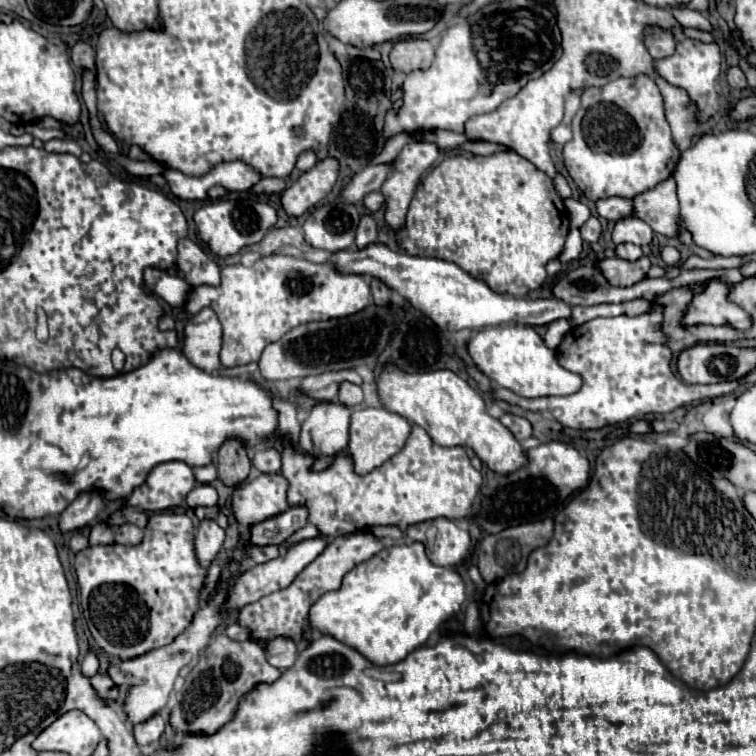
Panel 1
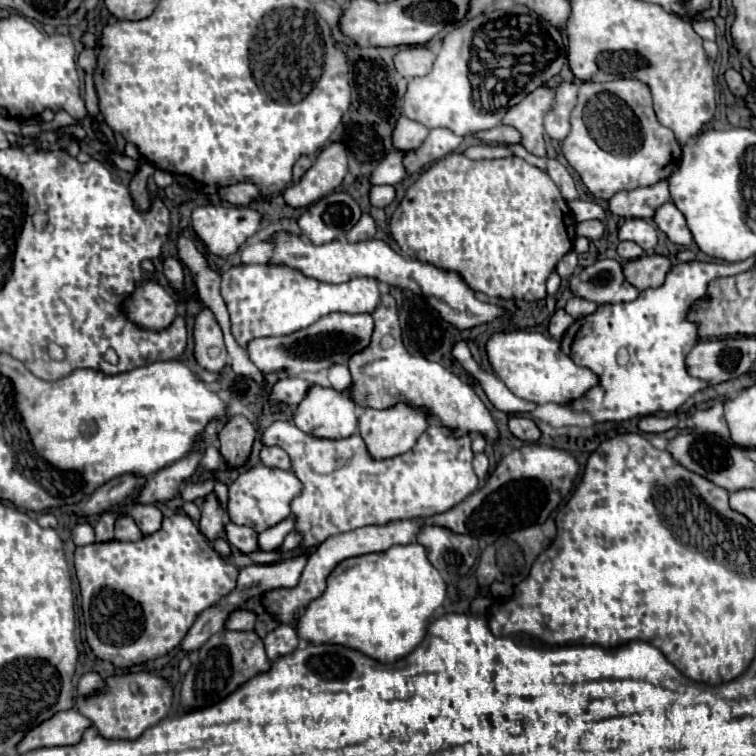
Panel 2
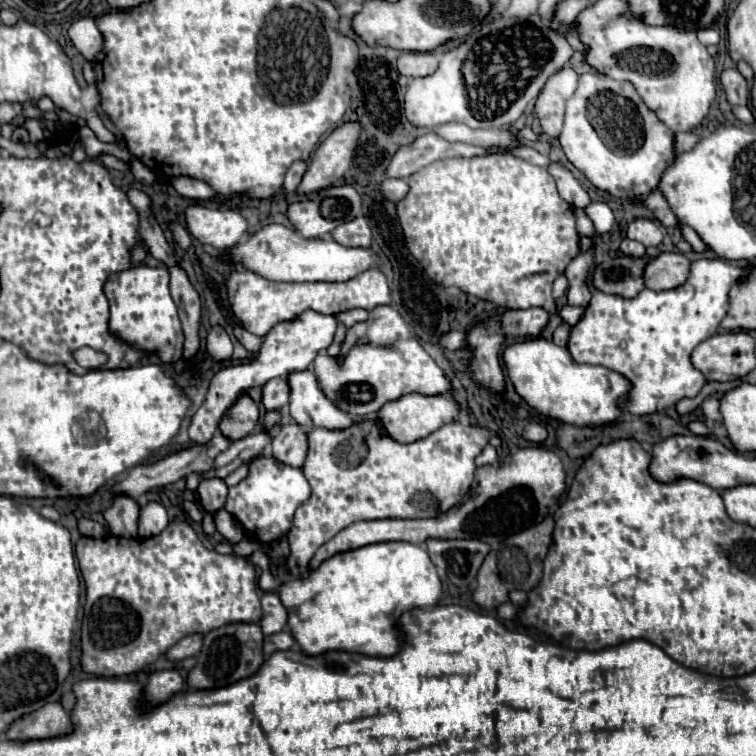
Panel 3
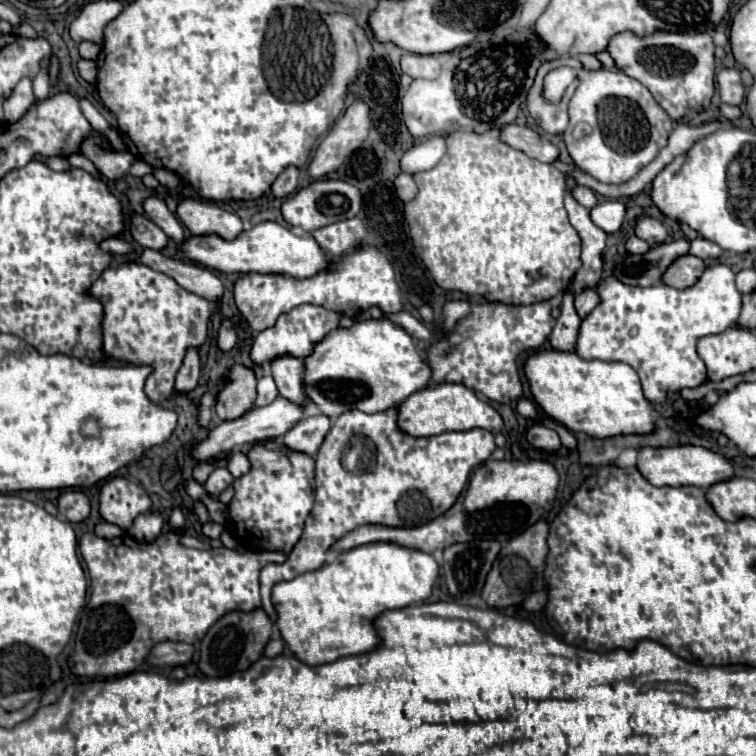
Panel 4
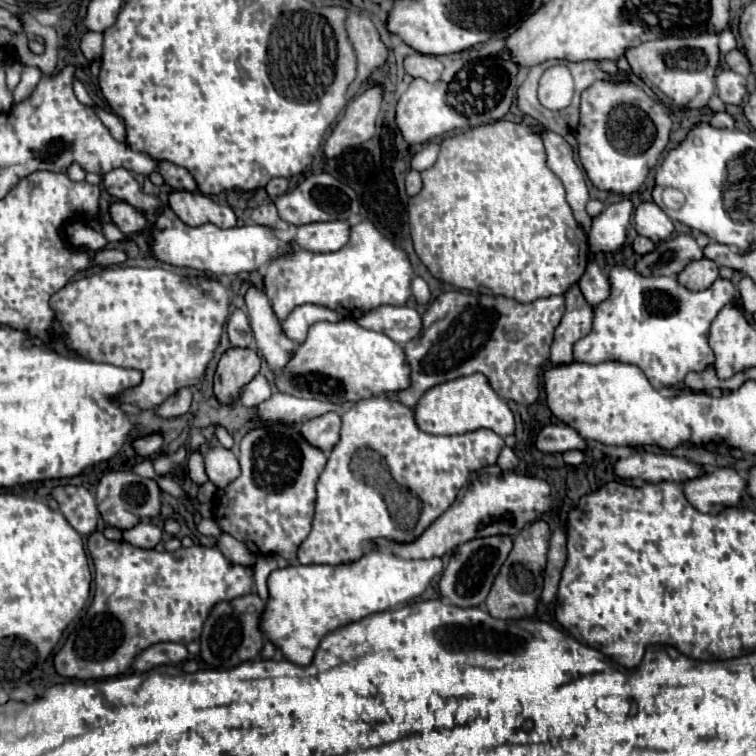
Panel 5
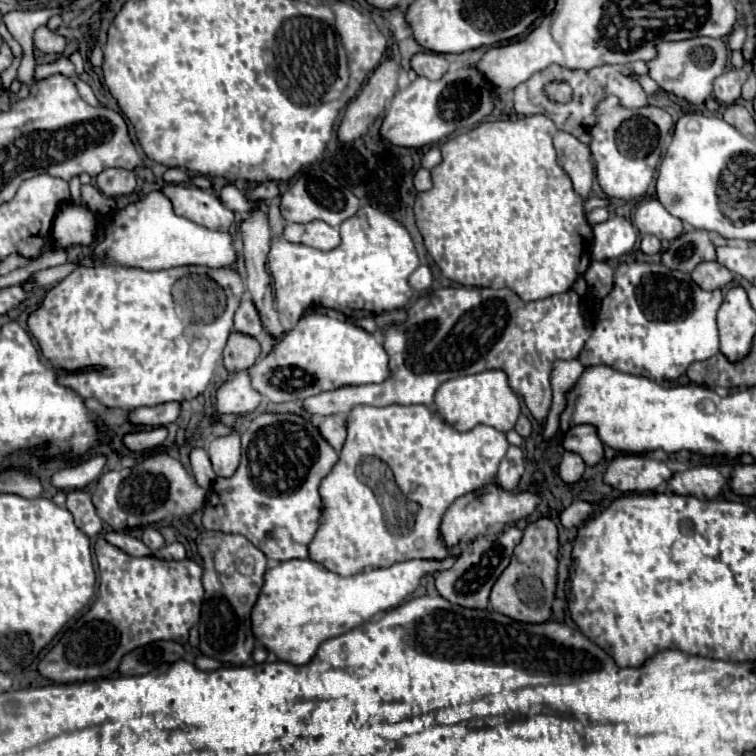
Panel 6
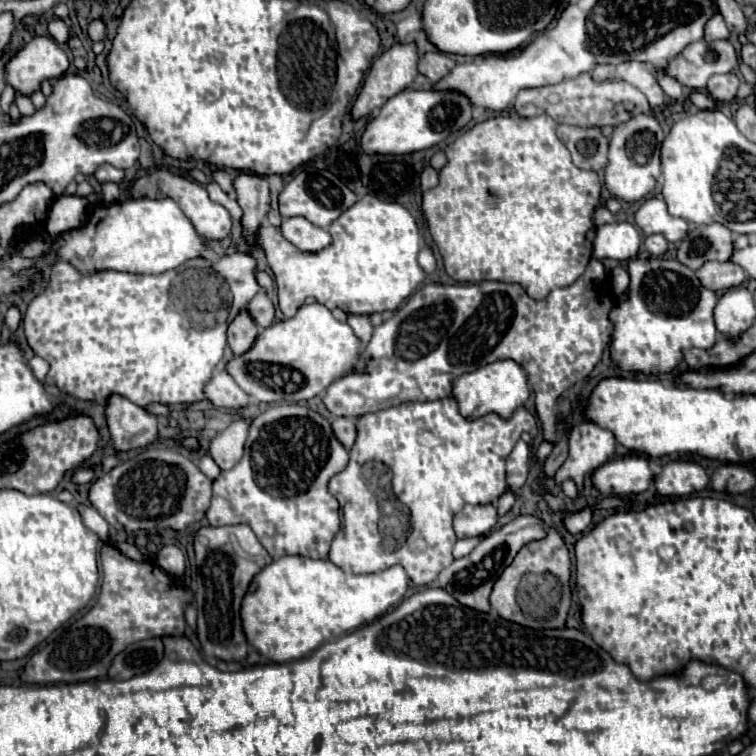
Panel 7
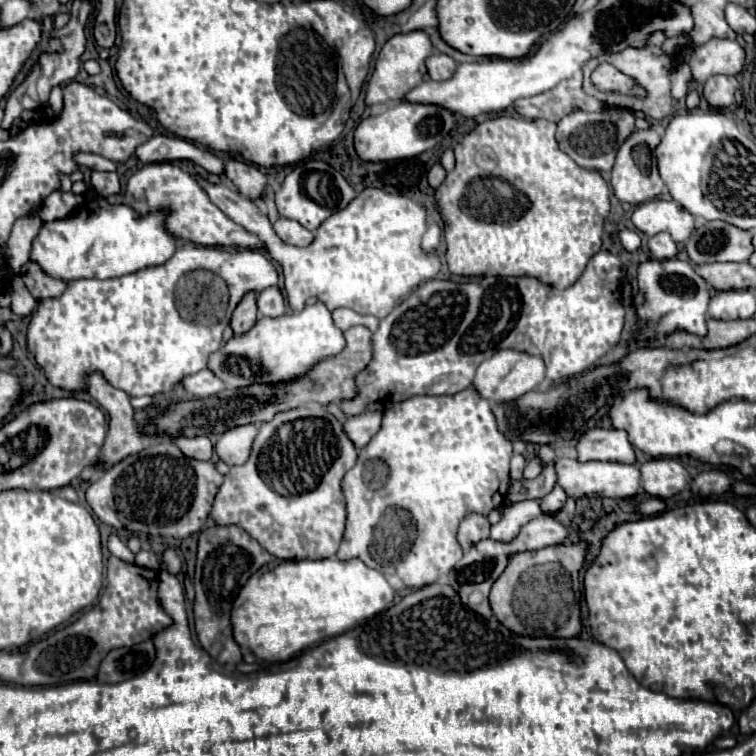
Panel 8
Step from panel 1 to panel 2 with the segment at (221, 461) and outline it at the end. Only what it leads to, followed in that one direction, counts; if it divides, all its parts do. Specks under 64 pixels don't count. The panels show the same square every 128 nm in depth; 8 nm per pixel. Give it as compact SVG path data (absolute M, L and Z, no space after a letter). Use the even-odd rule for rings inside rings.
M232 416L218 432L220 454L228 468L240 468L248 462L256 438L254 426L244 416Z

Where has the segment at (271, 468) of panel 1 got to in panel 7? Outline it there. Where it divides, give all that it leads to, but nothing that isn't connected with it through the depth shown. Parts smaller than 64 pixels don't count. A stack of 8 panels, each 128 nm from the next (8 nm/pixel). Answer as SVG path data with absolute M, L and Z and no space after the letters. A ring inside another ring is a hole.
M336 418L332 420L332 432L336 436L336 440L340 440L340 444L350 450L354 444L354 436L356 436L356 428L354 428L356 420L354 418Z

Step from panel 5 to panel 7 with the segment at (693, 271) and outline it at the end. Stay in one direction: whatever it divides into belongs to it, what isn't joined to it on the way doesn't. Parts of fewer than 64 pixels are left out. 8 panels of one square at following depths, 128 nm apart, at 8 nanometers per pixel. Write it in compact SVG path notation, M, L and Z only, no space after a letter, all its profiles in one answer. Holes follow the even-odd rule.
M712 262L712 264L704 264L700 270L696 270L698 280L704 284L704 288L708 290L726 290L732 286L740 286L746 278L744 270L738 264L732 262Z

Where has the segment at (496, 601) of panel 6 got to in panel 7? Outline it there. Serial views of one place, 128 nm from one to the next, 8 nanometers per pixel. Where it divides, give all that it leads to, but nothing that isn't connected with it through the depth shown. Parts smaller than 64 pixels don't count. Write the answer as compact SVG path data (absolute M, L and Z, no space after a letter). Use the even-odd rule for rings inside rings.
M550 526L546 528L546 536L542 540L528 542L518 552L514 562L502 572L490 594L490 604L502 618L522 626L564 628L564 618L568 610L568 582L570 582L570 556L562 536L556 532L556 528ZM532 572L544 572L544 574L532 574Z

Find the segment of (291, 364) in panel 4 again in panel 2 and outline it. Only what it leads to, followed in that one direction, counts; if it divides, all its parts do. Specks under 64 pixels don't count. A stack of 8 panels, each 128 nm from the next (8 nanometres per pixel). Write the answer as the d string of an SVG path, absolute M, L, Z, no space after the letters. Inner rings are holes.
M314 384L294 412L294 424L316 438L340 440L356 432L358 420L348 394Z

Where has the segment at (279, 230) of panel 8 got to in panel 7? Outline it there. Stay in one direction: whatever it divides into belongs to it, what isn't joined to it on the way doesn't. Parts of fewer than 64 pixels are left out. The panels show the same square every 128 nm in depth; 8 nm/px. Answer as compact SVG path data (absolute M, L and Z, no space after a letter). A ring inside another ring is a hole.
M284 218L280 230L288 242L292 242L304 252L316 252L332 244L330 232L320 226L314 226L306 218Z

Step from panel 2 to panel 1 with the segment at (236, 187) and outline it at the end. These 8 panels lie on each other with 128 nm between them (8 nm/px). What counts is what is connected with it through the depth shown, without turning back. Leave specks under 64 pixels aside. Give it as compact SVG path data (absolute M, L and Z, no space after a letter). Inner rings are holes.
M262 178L252 188L252 192L254 194L276 194L276 192L282 192L284 188L286 188L286 180L284 178Z

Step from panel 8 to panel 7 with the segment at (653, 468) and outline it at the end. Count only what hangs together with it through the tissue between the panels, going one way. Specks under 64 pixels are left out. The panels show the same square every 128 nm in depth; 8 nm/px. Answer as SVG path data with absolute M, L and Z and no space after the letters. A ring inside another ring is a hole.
M668 462L656 476L656 490L662 496L690 496L702 492L710 482L706 470L696 462Z

